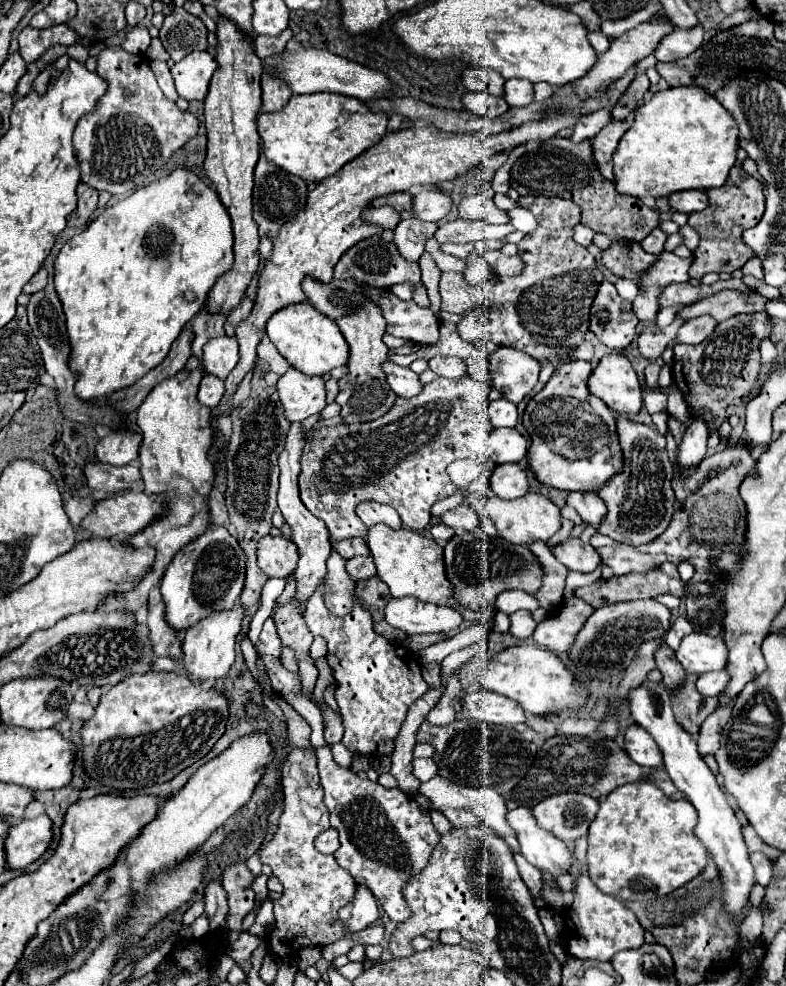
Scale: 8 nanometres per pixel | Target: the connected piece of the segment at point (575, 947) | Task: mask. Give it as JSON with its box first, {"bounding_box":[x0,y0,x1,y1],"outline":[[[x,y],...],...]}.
{"bounding_box":[567,875,645,961],"outline":[[[587,875],[577,877],[575,899],[567,911],[567,929],[569,939],[567,949],[577,959],[595,959],[595,961],[611,961],[615,953],[623,949],[637,949],[643,945],[645,929],[637,923],[637,917],[617,899],[611,895],[601,893]]]}

